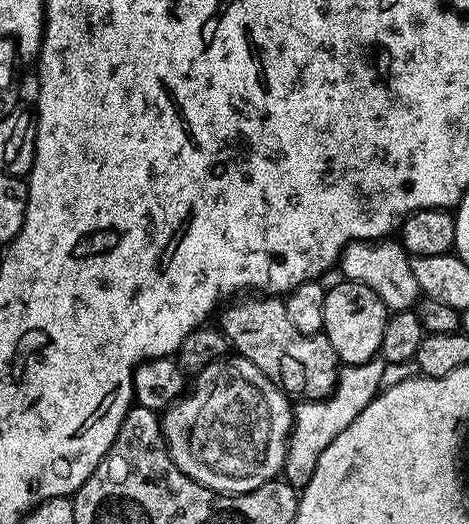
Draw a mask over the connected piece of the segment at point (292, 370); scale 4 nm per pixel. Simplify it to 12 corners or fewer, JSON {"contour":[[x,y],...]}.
{"contour":[[280,296],[220,310],[230,346],[298,402],[333,392],[337,353]]}

